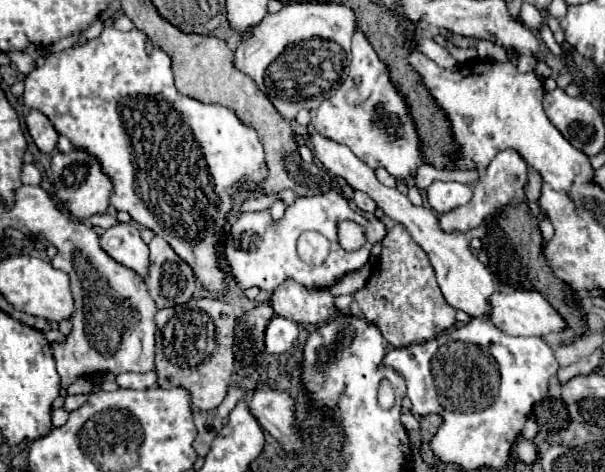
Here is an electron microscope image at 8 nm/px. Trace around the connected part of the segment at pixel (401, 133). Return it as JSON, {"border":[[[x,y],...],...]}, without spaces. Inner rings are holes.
{"border":[[[356,27],[352,37],[352,61],[348,65],[348,77],[340,89],[320,107],[310,111],[312,129],[326,135],[338,143],[348,145],[354,155],[364,161],[370,169],[388,169],[396,179],[414,177],[416,169],[424,163],[420,157],[420,135],[412,121],[408,103],[392,79],[388,77],[388,67],[378,59],[366,33]]]}

